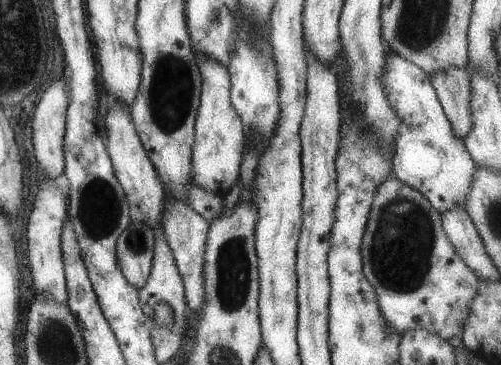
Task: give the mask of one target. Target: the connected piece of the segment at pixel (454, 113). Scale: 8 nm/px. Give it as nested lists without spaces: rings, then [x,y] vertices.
[[[448,67],[429,78],[454,134],[461,140],[471,128],[470,75],[466,68]]]

